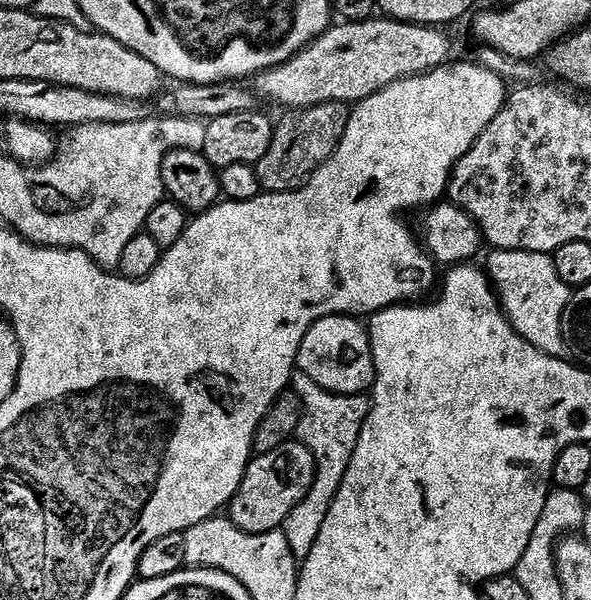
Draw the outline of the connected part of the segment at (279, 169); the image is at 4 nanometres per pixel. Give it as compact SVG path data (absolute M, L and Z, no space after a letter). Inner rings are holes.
M327 101L305 109L288 109L281 121L275 122L272 142L263 161L259 162L260 180L269 190L283 191L311 177L323 161L332 156L348 126L347 104Z

